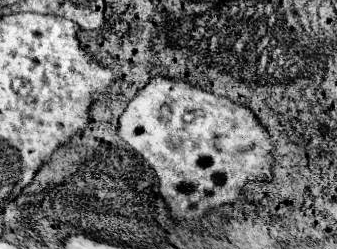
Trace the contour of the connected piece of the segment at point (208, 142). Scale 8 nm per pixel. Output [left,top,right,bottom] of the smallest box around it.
[119,77,275,223]

